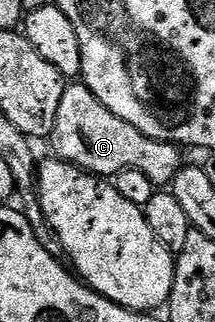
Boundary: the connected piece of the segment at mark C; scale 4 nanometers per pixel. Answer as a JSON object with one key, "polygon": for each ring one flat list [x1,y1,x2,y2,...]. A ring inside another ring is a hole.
{"polygon":[[71,84,64,89,61,104,57,107,57,124,53,128,49,142,50,145,55,145,54,157,58,161,73,164,78,170,85,170,96,176,114,176,122,170,137,168,137,172,145,172,145,176,149,176,149,180,156,188,170,187,177,172,185,165,184,151,180,147,172,142,153,140,145,136,145,132,137,132,133,124,125,124,121,116,113,116,113,112,109,112,109,108,105,108,105,104,101,104,101,100,93,96,91,89,82,84]]}

